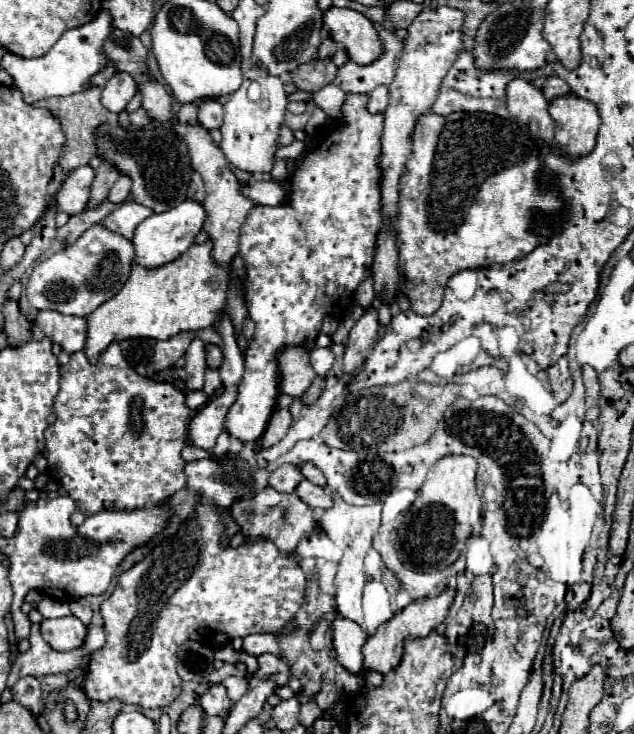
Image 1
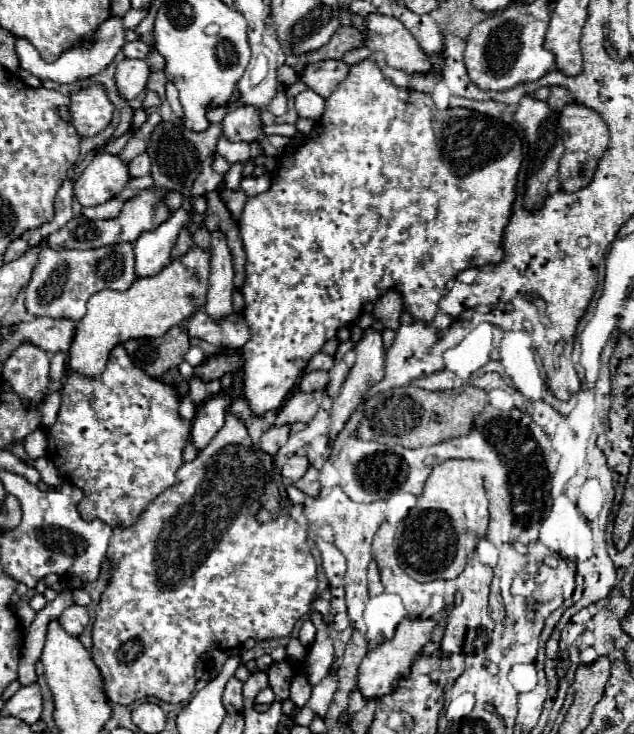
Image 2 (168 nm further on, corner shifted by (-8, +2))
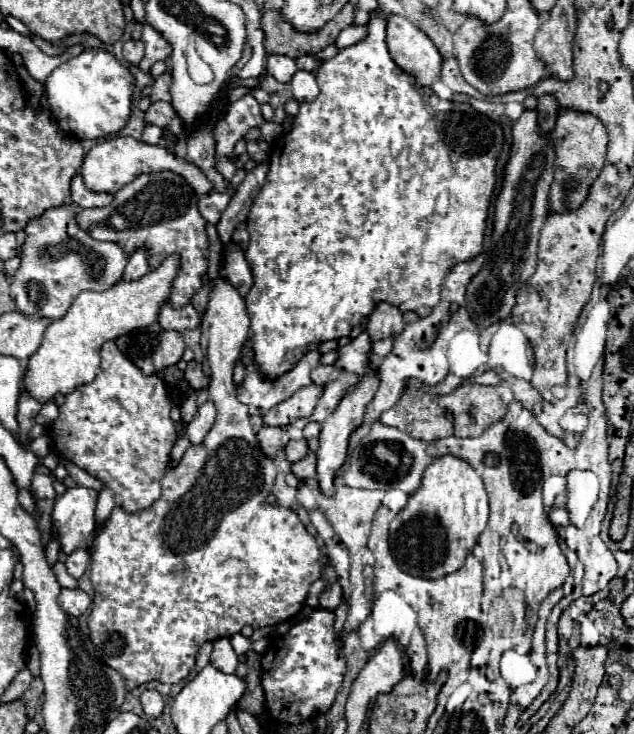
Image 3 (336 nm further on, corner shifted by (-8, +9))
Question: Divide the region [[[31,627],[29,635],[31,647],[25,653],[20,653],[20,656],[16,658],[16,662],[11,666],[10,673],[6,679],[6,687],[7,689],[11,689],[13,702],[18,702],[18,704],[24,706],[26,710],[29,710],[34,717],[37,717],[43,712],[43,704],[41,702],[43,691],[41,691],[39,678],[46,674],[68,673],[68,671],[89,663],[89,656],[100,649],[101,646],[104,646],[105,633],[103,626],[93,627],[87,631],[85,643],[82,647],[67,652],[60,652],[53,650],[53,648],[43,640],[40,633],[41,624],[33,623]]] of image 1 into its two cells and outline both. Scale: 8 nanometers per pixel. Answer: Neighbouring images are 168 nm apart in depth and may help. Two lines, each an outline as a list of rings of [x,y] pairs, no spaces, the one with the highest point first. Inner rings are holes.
[[[33,623],[31,624],[31,632],[29,635],[29,643],[31,647],[25,653],[20,653],[20,656],[16,658],[16,662],[11,666],[10,673],[6,679],[7,689],[12,689],[12,686],[18,682],[23,676],[34,676],[35,678],[40,678],[46,674],[58,674],[58,673],[68,673],[81,665],[86,665],[89,663],[89,656],[100,649],[101,646],[104,646],[105,642],[105,633],[103,626],[93,627],[87,631],[87,636],[85,643],[82,647],[75,650],[69,650],[67,652],[60,652],[58,650],[53,650],[53,648],[43,640],[40,633],[41,624]]]
[[[29,675],[23,676],[12,686],[11,693],[12,701],[24,706],[34,717],[43,712],[43,704],[41,702],[43,691],[41,691],[39,678]]]

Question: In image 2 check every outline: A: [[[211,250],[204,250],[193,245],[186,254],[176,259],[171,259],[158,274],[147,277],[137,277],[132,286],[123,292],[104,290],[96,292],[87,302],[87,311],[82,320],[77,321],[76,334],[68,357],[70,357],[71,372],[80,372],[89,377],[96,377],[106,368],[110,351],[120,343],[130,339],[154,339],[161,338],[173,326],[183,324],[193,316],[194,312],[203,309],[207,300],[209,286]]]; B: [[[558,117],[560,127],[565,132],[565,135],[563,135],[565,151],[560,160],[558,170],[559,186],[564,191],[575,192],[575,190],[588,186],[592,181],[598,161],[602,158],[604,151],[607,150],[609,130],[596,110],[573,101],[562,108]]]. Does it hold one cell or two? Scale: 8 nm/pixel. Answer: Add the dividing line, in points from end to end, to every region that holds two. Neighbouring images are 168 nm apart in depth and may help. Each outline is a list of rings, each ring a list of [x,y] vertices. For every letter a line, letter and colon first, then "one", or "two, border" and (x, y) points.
A: one
B: one

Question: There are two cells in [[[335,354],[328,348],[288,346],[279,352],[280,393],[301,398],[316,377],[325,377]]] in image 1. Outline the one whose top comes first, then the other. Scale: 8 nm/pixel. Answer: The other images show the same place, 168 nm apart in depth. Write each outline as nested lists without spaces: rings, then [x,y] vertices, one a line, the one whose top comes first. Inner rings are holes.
[[[288,346],[279,352],[280,393],[301,398],[317,377],[309,359],[310,348]]]
[[[312,346],[309,351],[309,359],[317,377],[325,377],[331,366],[333,366],[335,354],[330,347],[316,348]]]

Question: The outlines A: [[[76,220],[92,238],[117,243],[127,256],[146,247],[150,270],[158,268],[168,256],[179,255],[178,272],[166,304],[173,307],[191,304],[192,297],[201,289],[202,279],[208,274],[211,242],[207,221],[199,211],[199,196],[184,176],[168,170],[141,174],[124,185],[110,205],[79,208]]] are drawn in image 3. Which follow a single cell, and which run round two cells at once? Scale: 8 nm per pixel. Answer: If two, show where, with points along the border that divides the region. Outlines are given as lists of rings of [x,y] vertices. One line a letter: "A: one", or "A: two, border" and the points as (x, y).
A: one

